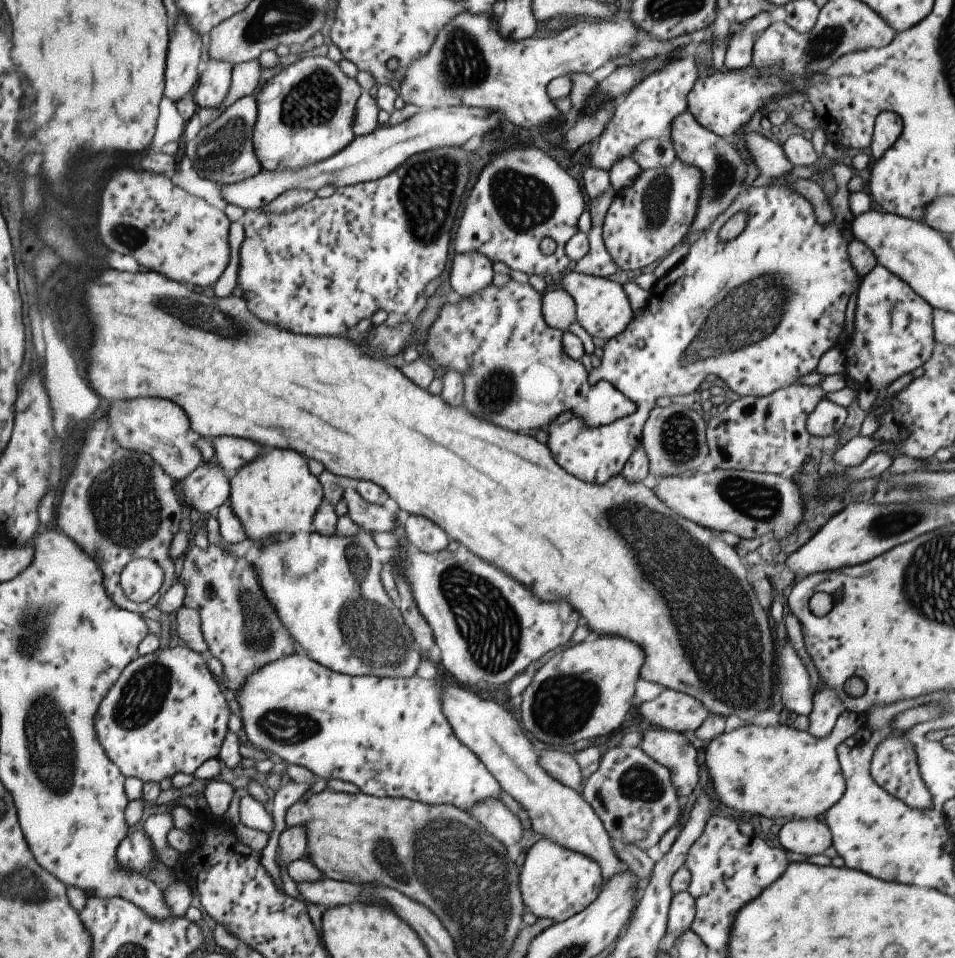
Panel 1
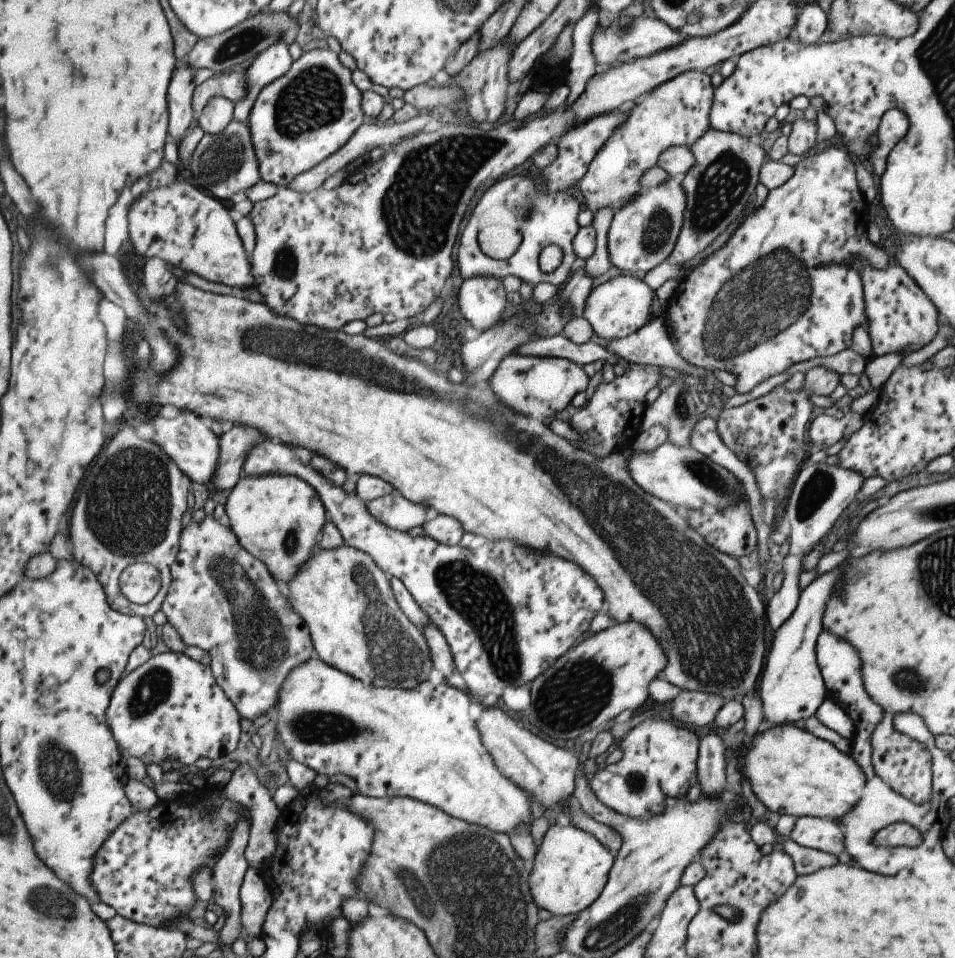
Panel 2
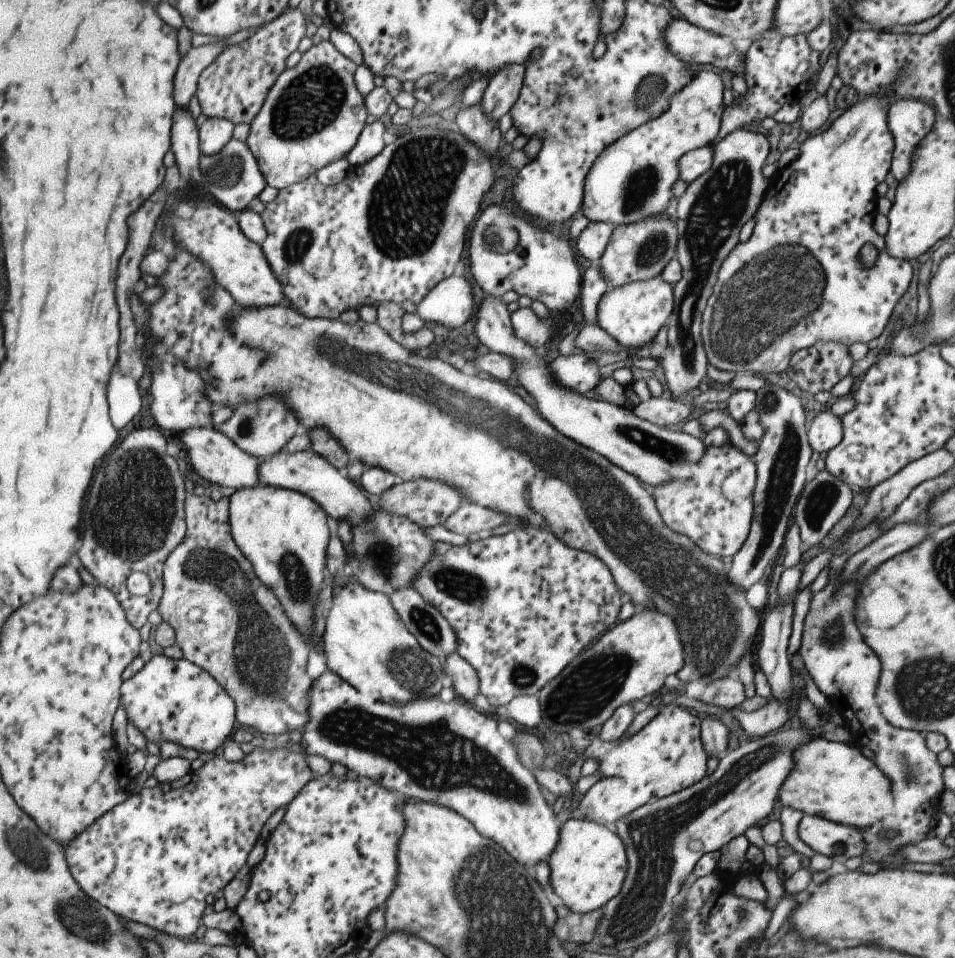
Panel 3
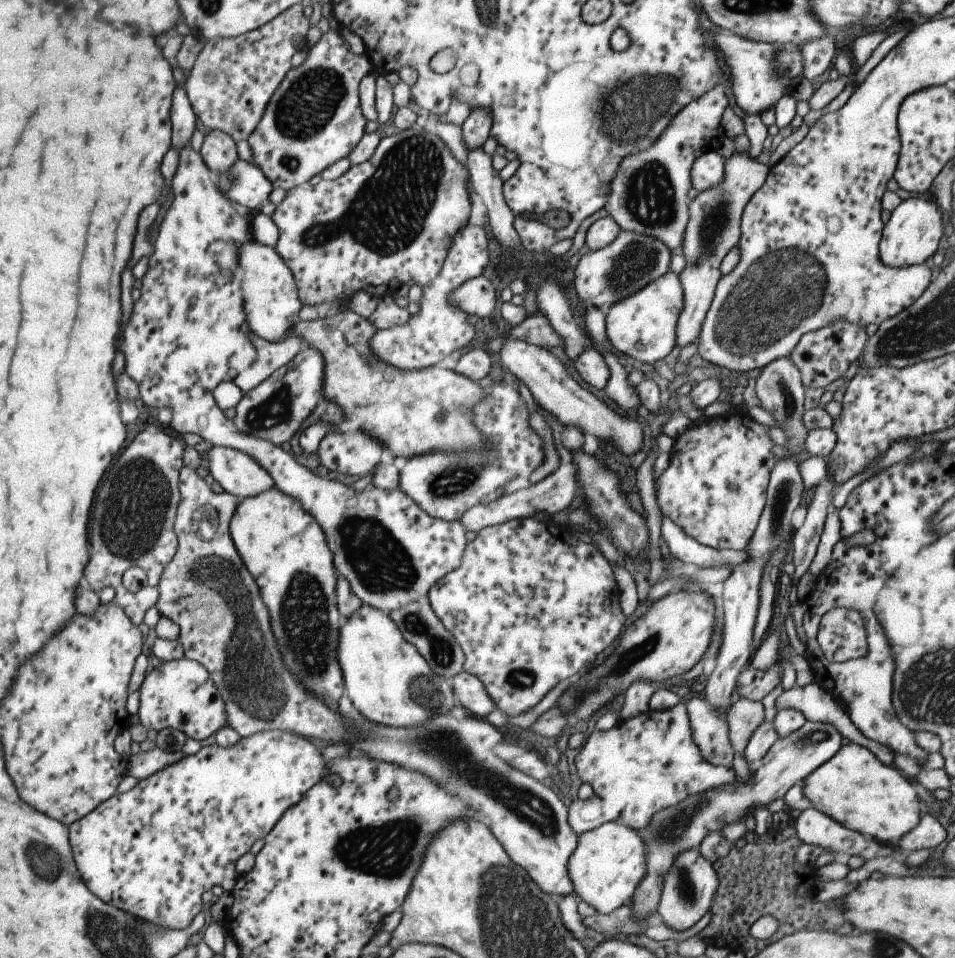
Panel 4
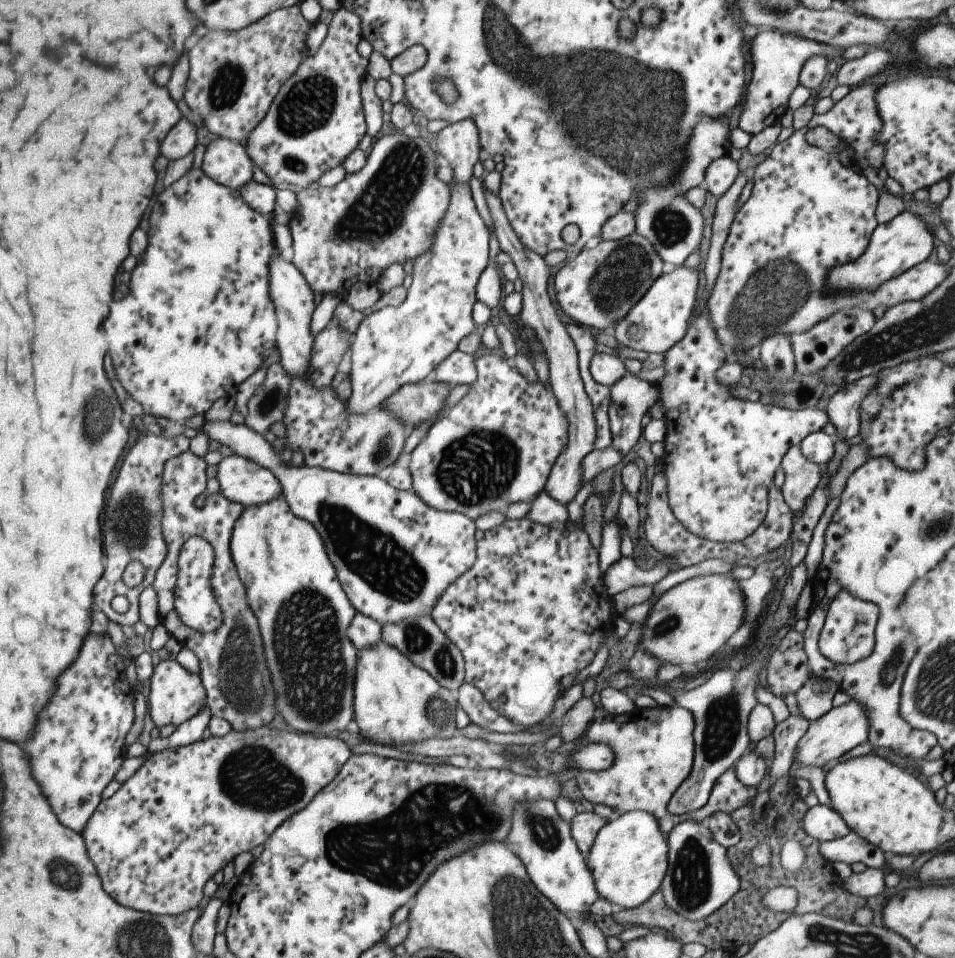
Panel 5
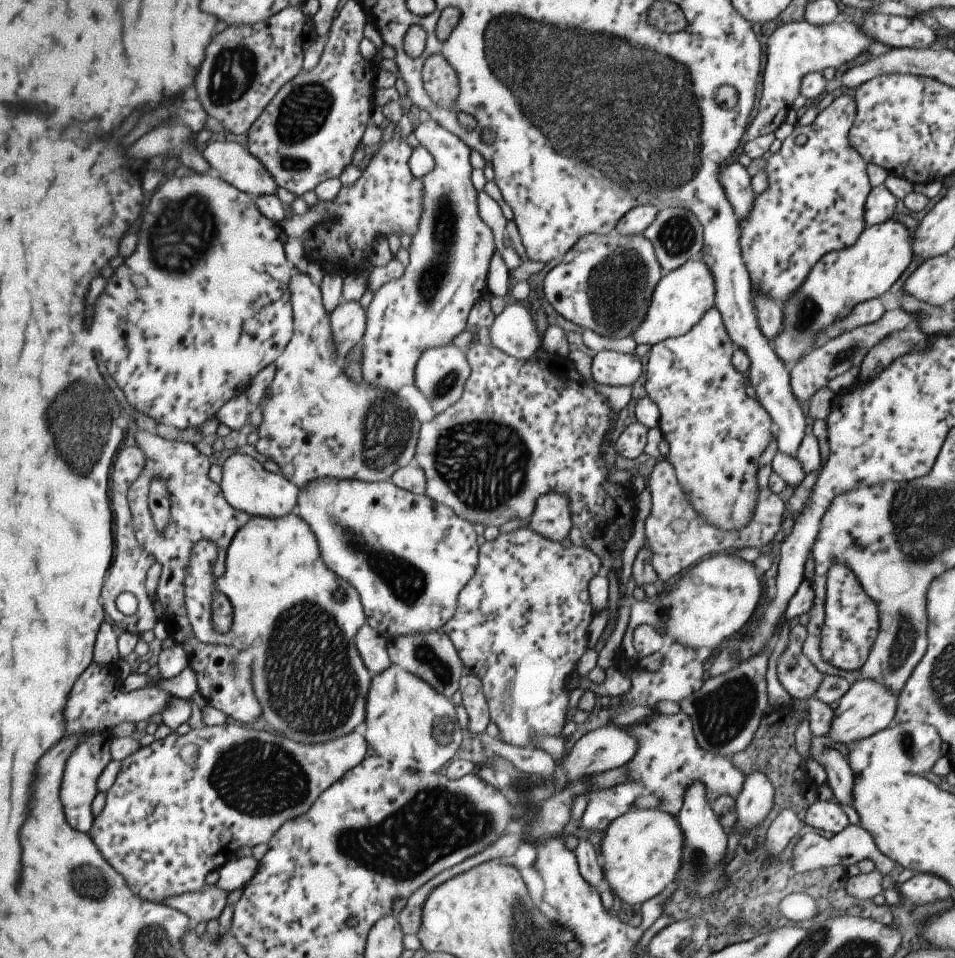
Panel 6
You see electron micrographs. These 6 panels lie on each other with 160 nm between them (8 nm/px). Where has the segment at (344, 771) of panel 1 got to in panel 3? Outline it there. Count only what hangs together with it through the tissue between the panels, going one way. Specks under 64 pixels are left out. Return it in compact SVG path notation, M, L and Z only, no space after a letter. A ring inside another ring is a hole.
M329 670L312 680L309 691L309 700L306 704L308 719L300 732L301 752L305 756L313 756L313 754L315 754L315 756L325 758L330 764L342 764L347 772L353 772L359 777L363 776L368 778L371 782L380 785L381 788L398 793L401 797L405 798L405 800L407 798L415 798L415 800L435 803L439 806L451 809L465 820L468 820L481 836L490 838L493 842L497 843L499 847L503 848L503 850L507 852L511 858L519 862L519 864L534 868L535 863L546 864L547 860L549 860L551 851L554 851L555 845L558 843L558 836L560 835L560 827L553 824L553 818L557 815L553 815L551 806L545 803L541 795L541 790L539 789L539 782L536 780L534 774L516 760L516 750L511 740L506 740L497 732L497 722L491 715L477 712L477 710L471 707L469 701L464 701L461 697L457 696L449 700L449 702L441 701L438 694L411 699L409 702L403 704L389 704L381 701L373 701L367 698L364 693L359 692L359 690L353 688L350 684L347 684L339 675Z

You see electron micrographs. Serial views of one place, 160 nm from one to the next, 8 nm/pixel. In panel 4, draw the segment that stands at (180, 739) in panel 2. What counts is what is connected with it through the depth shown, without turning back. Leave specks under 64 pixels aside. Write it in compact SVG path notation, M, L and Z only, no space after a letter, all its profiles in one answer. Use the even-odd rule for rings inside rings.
M185 656L177 660L163 661L144 676L137 690L138 721L148 730L175 728L194 741L205 740L215 734L221 727L229 727L224 711L224 702L219 691L204 666L187 659Z

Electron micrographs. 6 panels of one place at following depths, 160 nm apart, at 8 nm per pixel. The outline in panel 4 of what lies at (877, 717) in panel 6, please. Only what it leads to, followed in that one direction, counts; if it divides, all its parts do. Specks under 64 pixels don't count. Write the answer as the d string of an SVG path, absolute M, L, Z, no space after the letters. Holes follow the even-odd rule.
M805 721L798 730L790 732L787 736L777 737L762 757L750 762L748 775L736 775L734 781L724 787L687 795L673 806L658 810L645 828L635 829L646 849L646 871L628 902L625 902L630 905L632 919L643 923L643 929L647 928L649 924L645 922L648 921L648 917L652 919L656 915L663 886L662 875L669 870L678 854L698 850L707 833L721 833L724 825L743 821L748 812L751 812L755 821L754 832L759 836L767 833L773 826L772 814L764 806L772 800L783 798L789 788L829 760L843 746L840 742L841 737L831 725Z

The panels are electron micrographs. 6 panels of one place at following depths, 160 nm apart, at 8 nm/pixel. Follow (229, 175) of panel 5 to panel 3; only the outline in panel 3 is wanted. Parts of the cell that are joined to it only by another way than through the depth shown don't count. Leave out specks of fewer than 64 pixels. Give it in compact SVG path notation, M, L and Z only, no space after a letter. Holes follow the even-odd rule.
M206 117L198 129L198 146L201 153L210 155L232 137L233 124L224 118Z

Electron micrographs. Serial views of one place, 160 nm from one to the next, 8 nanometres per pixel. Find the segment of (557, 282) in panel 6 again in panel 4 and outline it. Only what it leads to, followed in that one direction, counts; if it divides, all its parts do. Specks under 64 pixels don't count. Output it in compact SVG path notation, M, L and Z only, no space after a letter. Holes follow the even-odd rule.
M621 229L607 246L583 252L575 266L573 286L579 300L585 302L581 303L581 307L605 310L618 300L641 290L668 271L670 257L670 250L659 239Z

